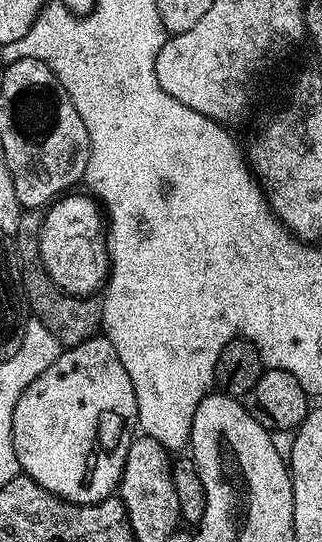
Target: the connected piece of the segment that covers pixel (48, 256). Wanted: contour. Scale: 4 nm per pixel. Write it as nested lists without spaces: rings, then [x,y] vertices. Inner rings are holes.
[[[71,192],[51,204],[43,217],[42,232],[39,234],[39,249],[45,252],[45,260],[55,280],[73,292],[91,290],[97,282],[105,282],[109,274],[107,257],[106,225],[98,201],[90,195]]]

